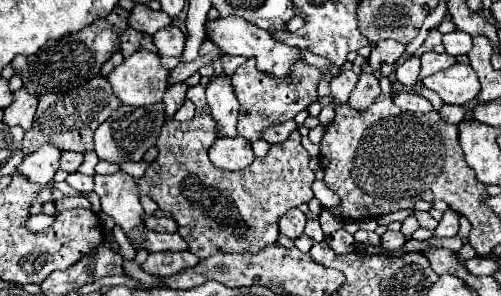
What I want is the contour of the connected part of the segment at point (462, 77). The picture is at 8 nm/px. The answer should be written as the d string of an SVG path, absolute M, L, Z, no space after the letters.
M454 64L434 76L422 80L422 84L434 90L448 104L466 104L480 92L480 82L470 64Z

